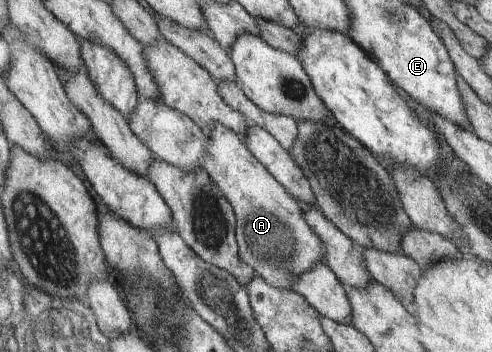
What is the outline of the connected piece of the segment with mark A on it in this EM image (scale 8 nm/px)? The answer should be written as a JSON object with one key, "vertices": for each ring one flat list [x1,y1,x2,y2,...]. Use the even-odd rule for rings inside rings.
{"vertices":[[215,123,212,126,212,131,210,132,210,143,208,144,206,150,206,158,203,162,203,166,209,171,209,174,215,179,215,182,219,183,219,186,222,188,222,191,226,194,226,197,231,201,231,204,234,206,234,211,236,212,236,217,238,218,238,230,237,238,238,245,242,252,242,257,253,266,257,274,264,276,267,279,267,282,278,289,293,289,292,282,303,274,306,273,309,269,313,270,314,266,319,261,324,261,324,246,322,245,322,240,318,237,318,234,311,228,310,223,306,221,306,218,303,216,301,205,298,203,298,199,294,197,271,174,271,171,249,150,249,147,241,138,240,134,231,130,231,127,225,126,223,123]]}

